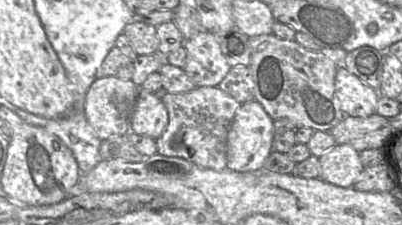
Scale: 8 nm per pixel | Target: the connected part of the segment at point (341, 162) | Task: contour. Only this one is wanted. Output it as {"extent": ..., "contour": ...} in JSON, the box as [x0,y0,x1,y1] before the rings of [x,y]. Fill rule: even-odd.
{"extent":[319,144,364,188],"contour":[[[336,144],[319,157],[319,162],[320,178],[343,188],[352,187],[364,170],[359,152],[348,144]]]}

